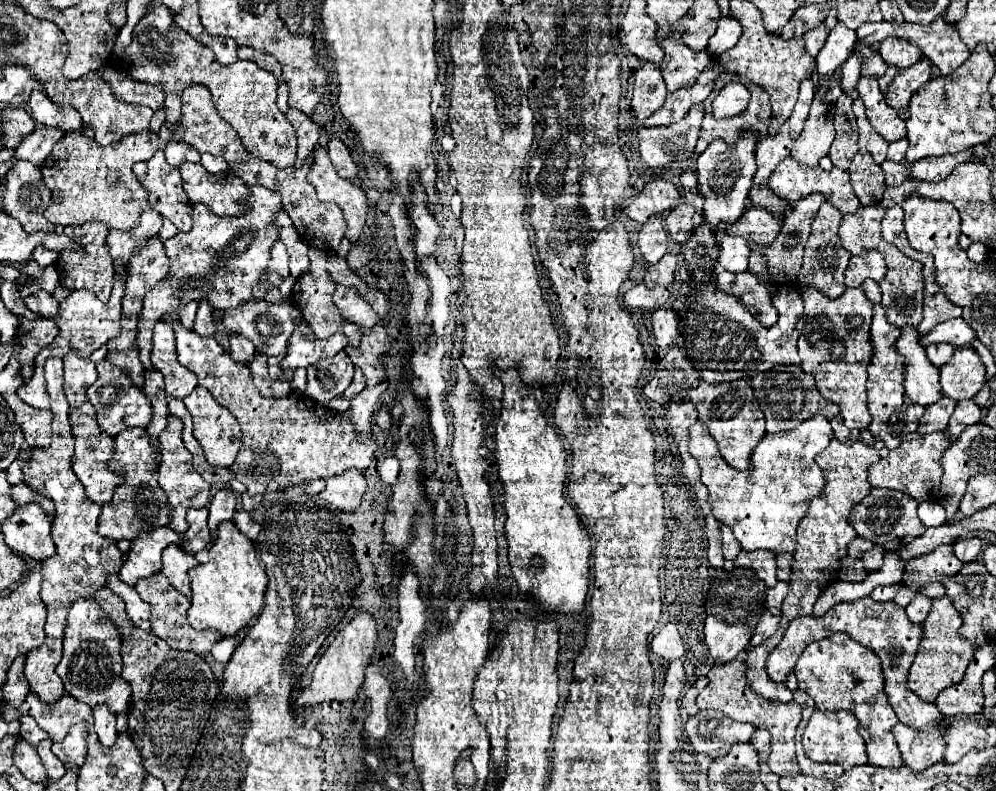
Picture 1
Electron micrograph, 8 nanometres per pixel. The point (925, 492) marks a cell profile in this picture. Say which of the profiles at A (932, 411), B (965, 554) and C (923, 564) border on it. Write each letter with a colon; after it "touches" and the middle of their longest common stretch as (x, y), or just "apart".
A: touches (930, 432)
B: apart
C: apart

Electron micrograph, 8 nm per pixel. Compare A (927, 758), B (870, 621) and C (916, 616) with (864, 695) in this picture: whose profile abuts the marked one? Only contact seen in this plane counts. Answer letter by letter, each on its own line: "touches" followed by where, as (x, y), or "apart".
A: touches (897, 744)
B: touches (870, 650)
C: apart

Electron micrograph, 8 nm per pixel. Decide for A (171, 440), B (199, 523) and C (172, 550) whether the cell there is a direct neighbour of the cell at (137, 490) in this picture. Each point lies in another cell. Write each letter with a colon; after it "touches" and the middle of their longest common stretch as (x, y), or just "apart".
A: touches (164, 493)
B: apart
C: apart

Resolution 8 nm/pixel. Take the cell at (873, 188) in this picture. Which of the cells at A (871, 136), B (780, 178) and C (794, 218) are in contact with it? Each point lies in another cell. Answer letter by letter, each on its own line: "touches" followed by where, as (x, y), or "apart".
A: touches (871, 156)
B: touches (853, 188)
C: apart

